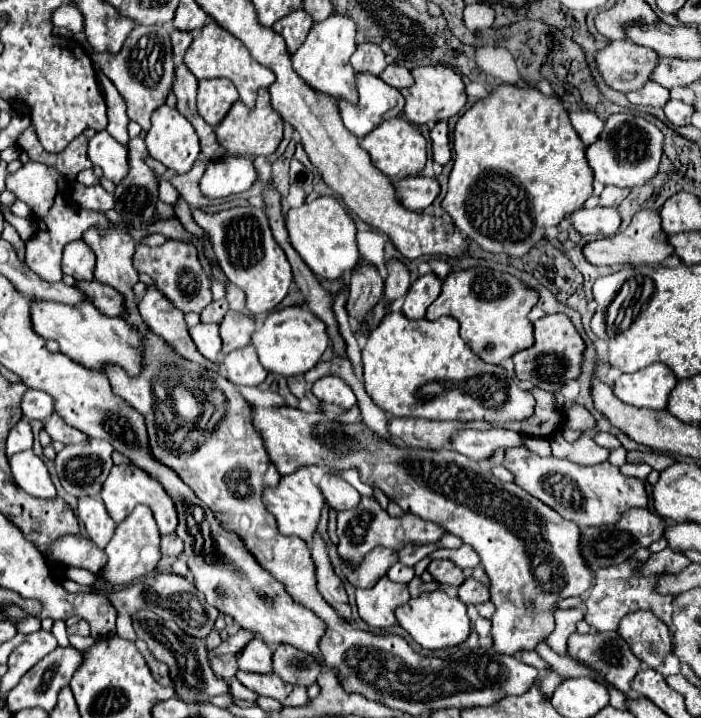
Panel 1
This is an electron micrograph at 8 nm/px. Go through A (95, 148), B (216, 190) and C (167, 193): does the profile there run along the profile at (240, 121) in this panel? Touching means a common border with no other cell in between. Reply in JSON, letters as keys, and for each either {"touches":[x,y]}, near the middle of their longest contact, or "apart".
{"A":"apart","B":{"touches":[239,156]},"C":"apart"}

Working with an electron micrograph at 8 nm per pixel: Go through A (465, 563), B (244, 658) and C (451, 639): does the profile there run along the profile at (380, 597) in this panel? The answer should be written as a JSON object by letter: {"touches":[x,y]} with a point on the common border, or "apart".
{"A":"apart","B":"apart","C":{"touches":[398,607]}}

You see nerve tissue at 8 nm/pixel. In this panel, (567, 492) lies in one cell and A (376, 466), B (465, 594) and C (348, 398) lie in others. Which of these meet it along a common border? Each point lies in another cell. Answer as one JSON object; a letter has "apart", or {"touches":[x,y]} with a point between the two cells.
{"A":{"touches":[546,505]},"B":"apart","C":"apart"}

